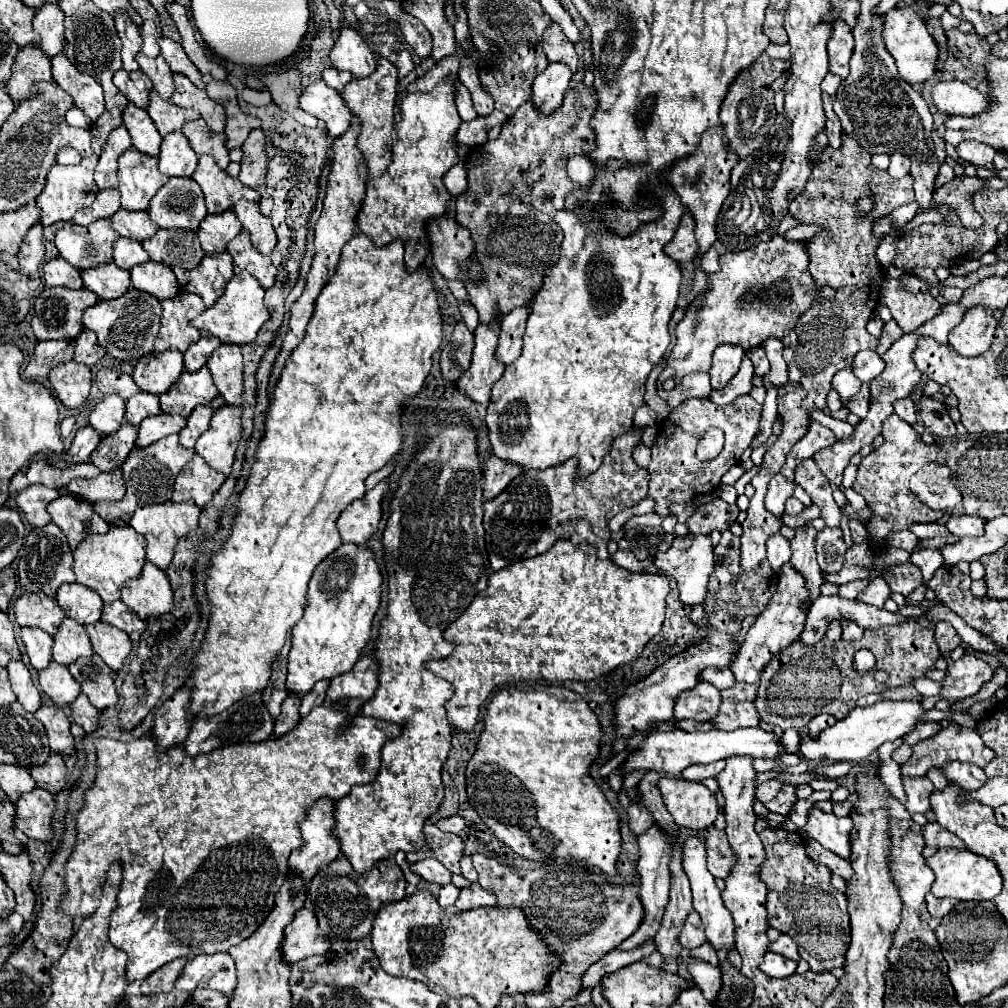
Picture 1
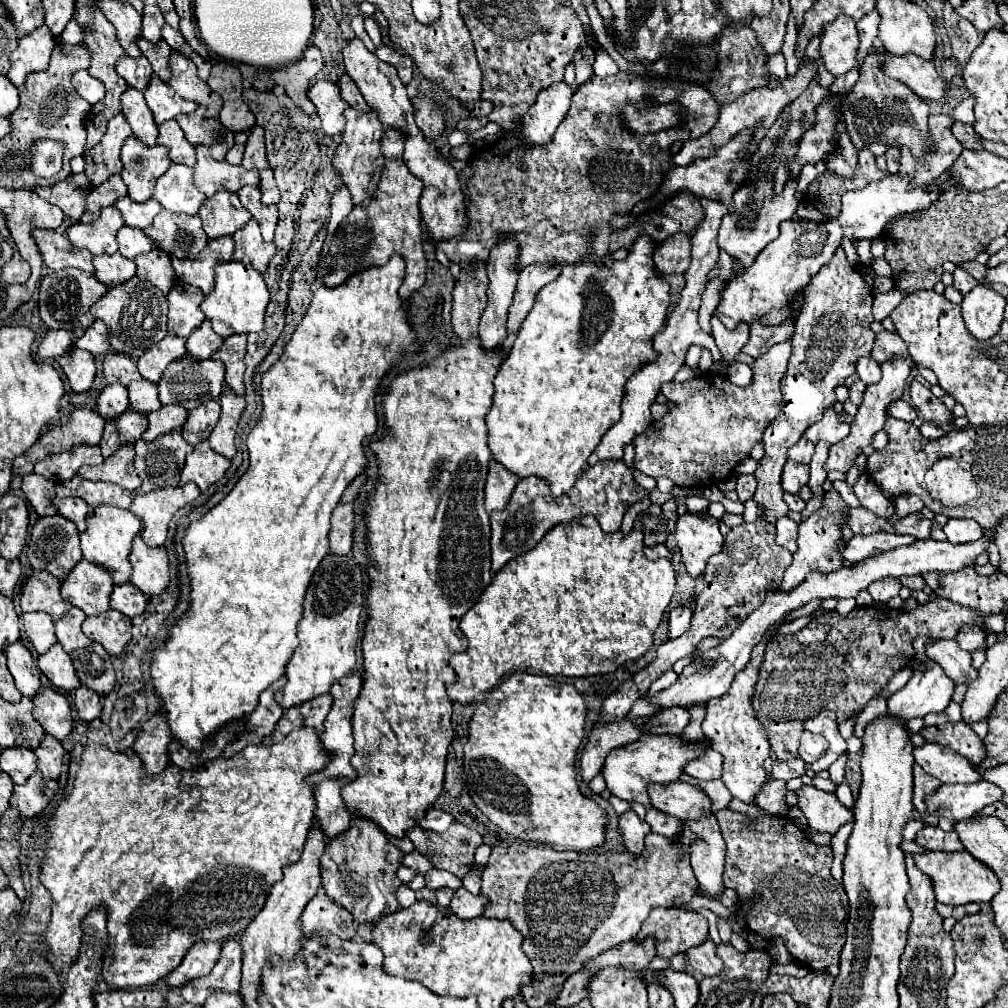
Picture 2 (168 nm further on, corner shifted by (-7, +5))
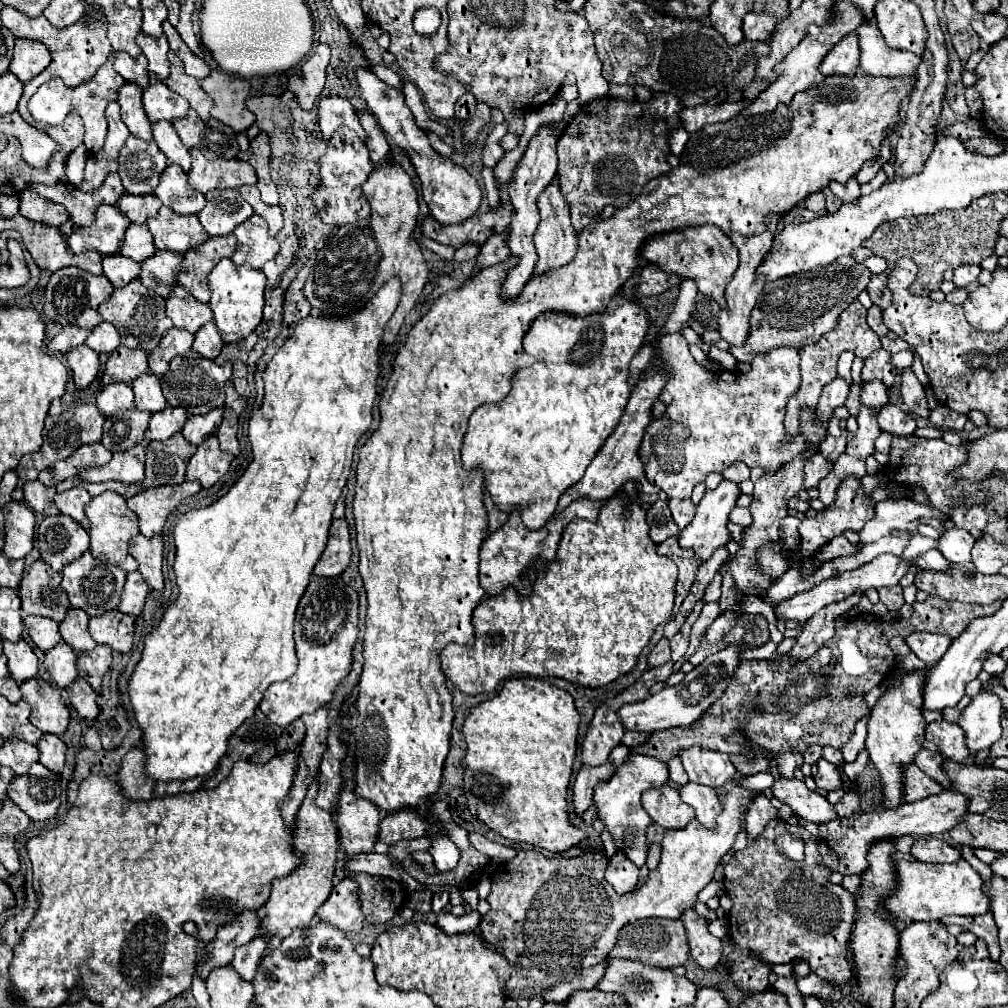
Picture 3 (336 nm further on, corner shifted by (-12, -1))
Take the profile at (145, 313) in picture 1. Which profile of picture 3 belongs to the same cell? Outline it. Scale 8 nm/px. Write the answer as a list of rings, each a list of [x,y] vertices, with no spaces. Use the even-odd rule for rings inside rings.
[[[133,279],[129,285],[115,289],[111,299],[107,299],[101,307],[99,313],[103,315],[105,321],[113,323],[121,331],[121,345],[125,347],[141,347],[145,351],[151,351],[159,345],[161,335],[173,327],[171,319],[165,315],[165,299],[159,297],[157,293],[151,293],[139,279]]]

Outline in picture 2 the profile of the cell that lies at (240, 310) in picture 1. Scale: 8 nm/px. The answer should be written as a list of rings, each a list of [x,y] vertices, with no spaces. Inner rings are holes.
[[[226,261],[216,267],[214,289],[210,291],[210,295],[206,295],[200,309],[212,323],[212,329],[226,339],[234,333],[246,335],[252,331],[262,331],[268,303],[270,303],[270,293],[266,289],[262,273],[258,273],[248,261]]]

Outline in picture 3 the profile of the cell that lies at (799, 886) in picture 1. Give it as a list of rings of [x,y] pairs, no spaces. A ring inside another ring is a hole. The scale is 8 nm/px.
[[[773,819],[763,835],[747,845],[743,851],[735,853],[731,861],[725,865],[725,891],[733,901],[729,911],[729,937],[733,951],[727,955],[727,967],[735,987],[747,995],[765,991],[767,977],[773,965],[791,963],[793,959],[803,959],[811,965],[811,971],[817,973],[821,979],[827,979],[839,987],[849,987],[853,981],[851,967],[847,965],[847,941],[851,937],[851,929],[855,923],[855,905],[853,897],[841,887],[831,885],[827,877],[831,871],[819,861],[819,851],[815,845],[815,837],[801,825],[789,825],[781,819]],[[781,833],[795,833],[805,841],[805,861],[803,863],[789,863],[783,855],[779,855],[775,847],[775,837]]]

